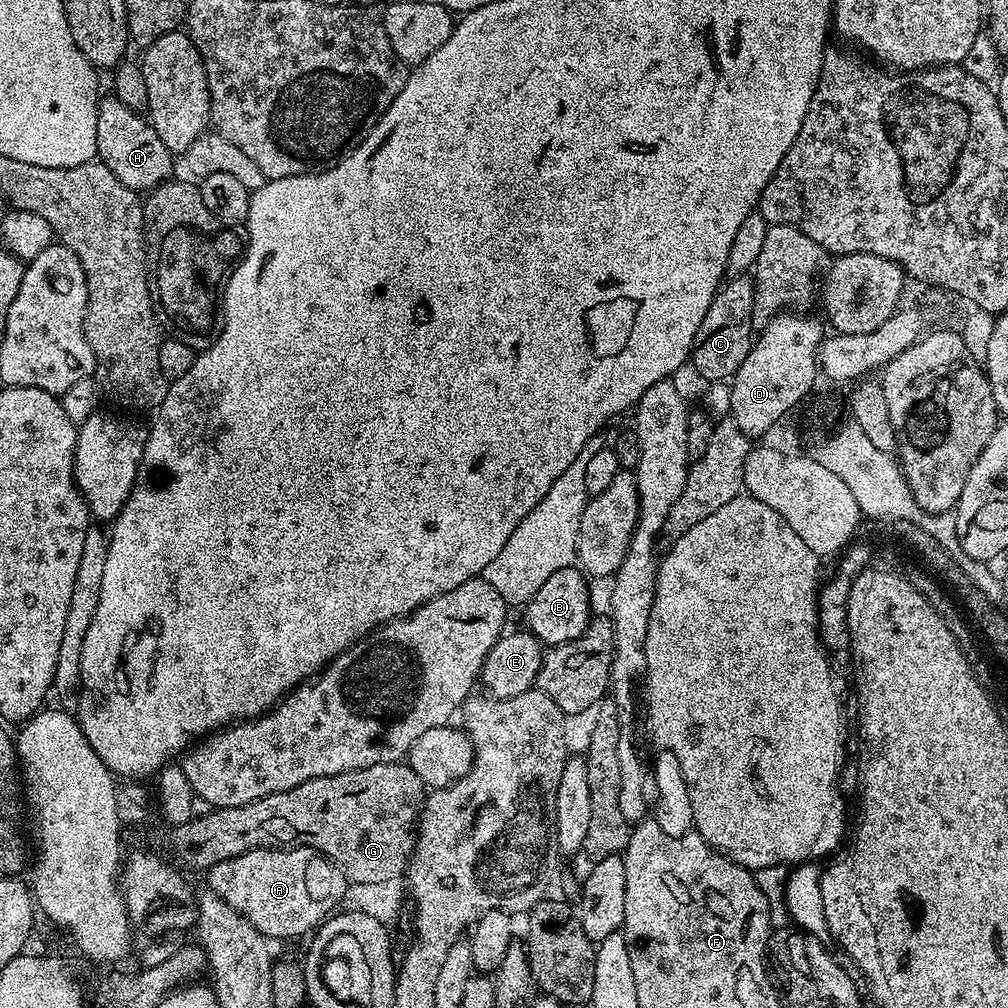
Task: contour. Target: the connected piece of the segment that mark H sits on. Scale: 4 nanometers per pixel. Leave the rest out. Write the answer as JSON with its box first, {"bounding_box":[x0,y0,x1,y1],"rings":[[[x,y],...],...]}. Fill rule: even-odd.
{"bounding_box":[96,94,174,194],"rings":[[[112,94],[105,95],[98,106],[96,155],[99,163],[105,164],[114,178],[118,178],[118,182],[130,186],[137,194],[151,192],[173,175],[174,154],[168,149],[166,142],[158,138],[151,123],[141,113],[122,106],[122,102],[118,102]]]}

